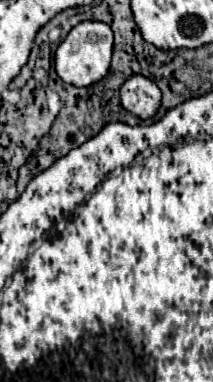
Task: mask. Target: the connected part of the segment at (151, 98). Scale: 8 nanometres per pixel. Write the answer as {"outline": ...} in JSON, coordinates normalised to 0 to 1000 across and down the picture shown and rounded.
{"outline":[[[657,194],[601,204],[573,220],[563,257],[573,257],[573,277],[667,314],[714,309],[761,272],[751,230],[714,209],[676,204]]]}

